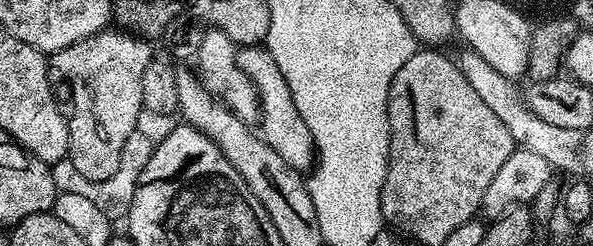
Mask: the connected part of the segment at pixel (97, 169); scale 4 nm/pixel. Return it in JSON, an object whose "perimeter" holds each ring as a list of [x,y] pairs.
{"perimeter":[[[129,30],[97,31],[92,37],[84,41],[76,41],[76,45],[68,45],[68,49],[53,52],[52,67],[62,79],[70,82],[70,95],[74,98],[74,108],[68,111],[70,124],[70,153],[72,165],[88,181],[108,181],[116,169],[120,169],[120,157],[124,153],[124,144],[128,137],[138,129],[138,118],[143,111],[142,82],[144,69],[148,69],[152,52],[151,44],[147,40],[131,33]]]}

